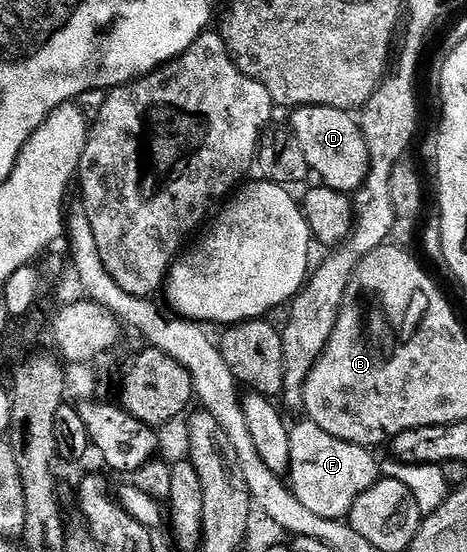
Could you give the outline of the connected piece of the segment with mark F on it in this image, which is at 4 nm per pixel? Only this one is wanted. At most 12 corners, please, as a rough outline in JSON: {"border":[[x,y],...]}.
{"border":[[310,418],[291,428],[289,488],[337,520],[381,478],[370,447]]}

